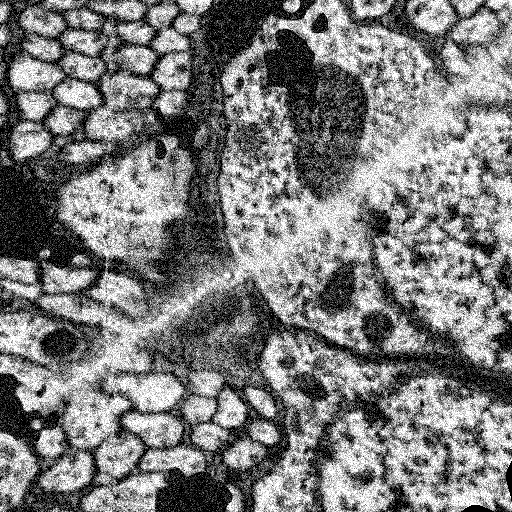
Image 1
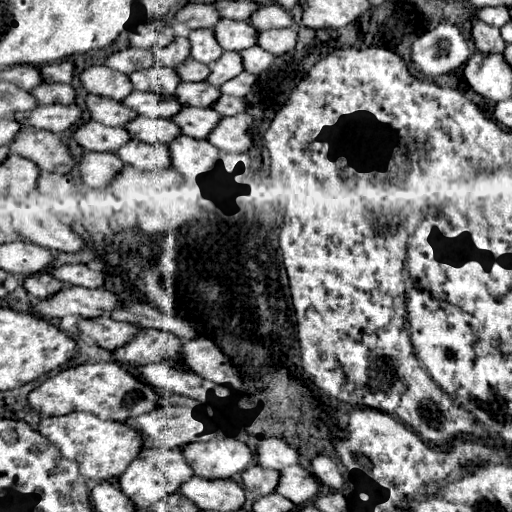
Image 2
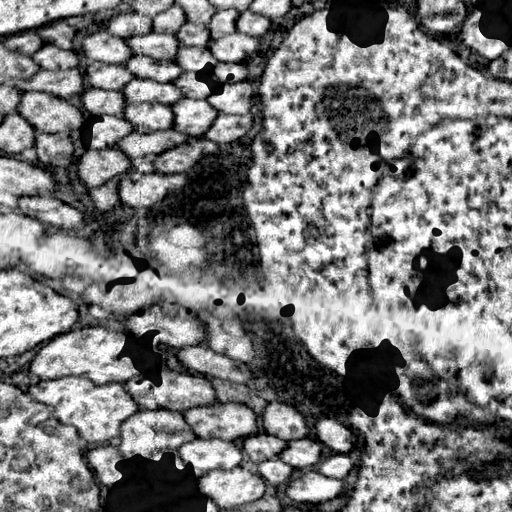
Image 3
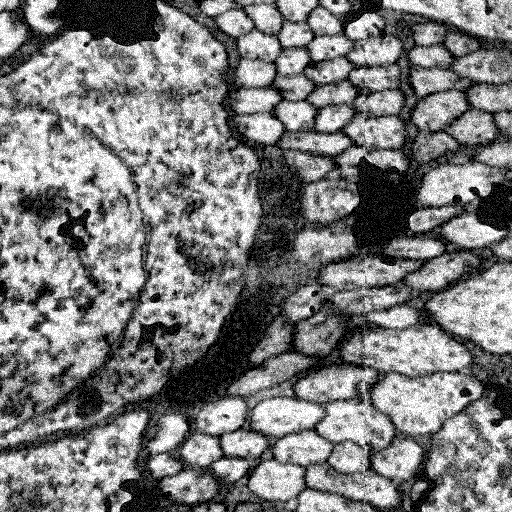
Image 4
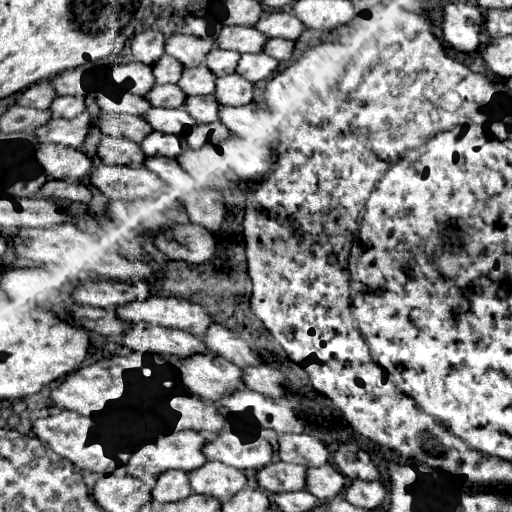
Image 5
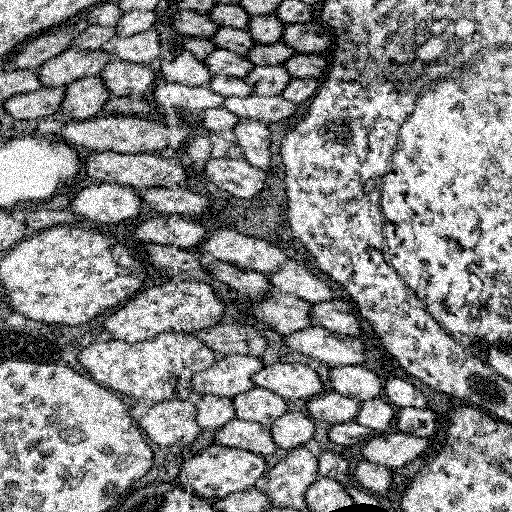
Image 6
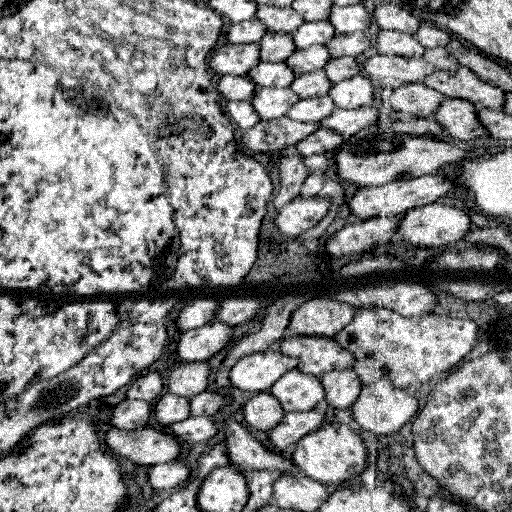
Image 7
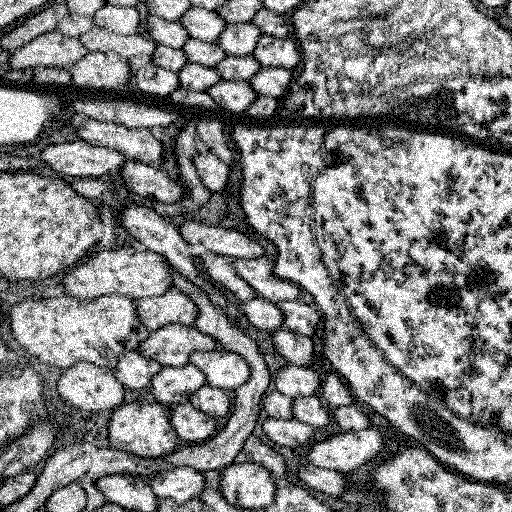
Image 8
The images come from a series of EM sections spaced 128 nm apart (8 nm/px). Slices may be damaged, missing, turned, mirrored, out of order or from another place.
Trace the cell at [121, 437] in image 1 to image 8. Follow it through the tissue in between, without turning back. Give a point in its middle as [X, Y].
[134, 372]

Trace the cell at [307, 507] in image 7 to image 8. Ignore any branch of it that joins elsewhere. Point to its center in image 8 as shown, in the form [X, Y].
[180, 484]

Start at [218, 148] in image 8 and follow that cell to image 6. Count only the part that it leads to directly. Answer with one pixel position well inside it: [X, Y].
[252, 137]

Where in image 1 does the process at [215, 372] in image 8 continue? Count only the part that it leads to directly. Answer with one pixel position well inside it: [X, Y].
[149, 393]

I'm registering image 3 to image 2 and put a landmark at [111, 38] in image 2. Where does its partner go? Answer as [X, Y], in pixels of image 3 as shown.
[94, 4]

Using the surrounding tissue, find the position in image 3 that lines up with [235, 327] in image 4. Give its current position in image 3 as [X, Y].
[284, 326]

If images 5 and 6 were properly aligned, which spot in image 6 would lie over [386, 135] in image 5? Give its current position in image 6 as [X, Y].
[422, 65]

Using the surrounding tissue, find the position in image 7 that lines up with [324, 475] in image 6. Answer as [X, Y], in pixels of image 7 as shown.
[236, 471]

